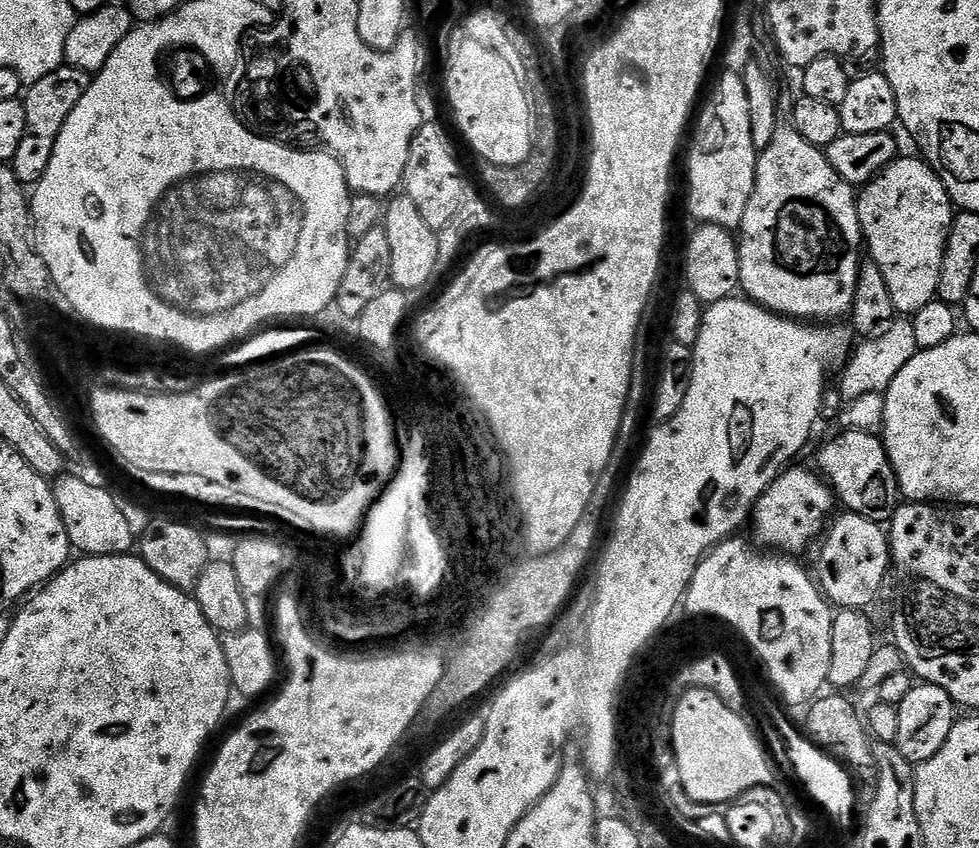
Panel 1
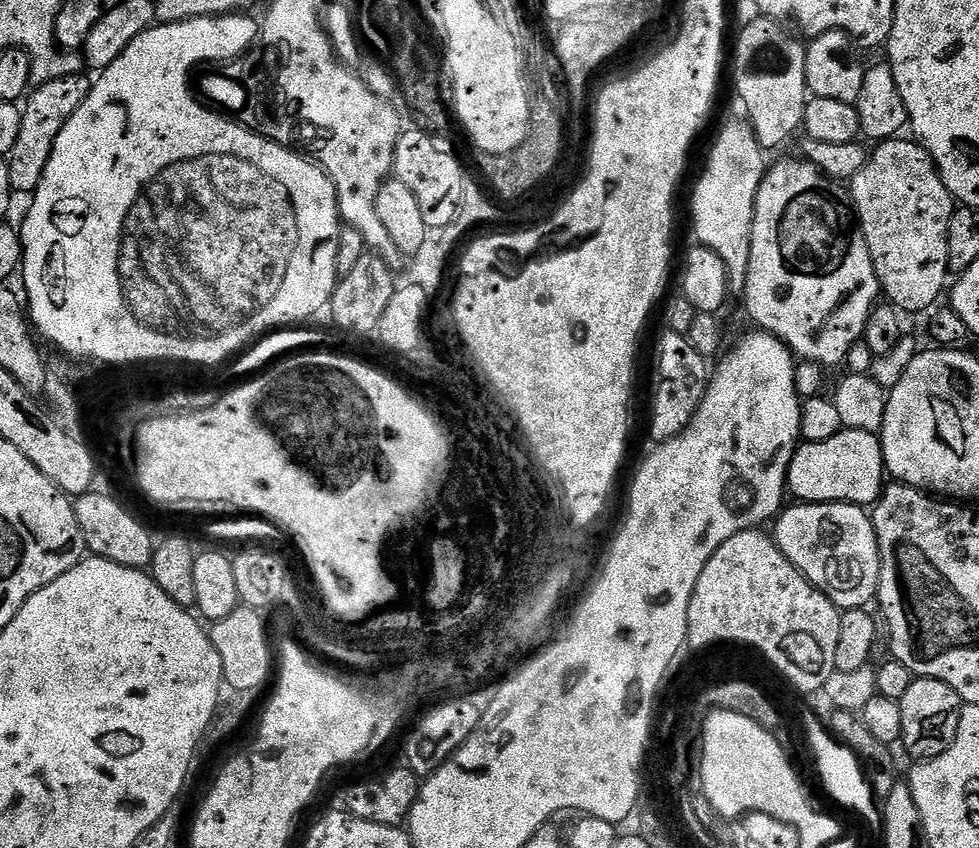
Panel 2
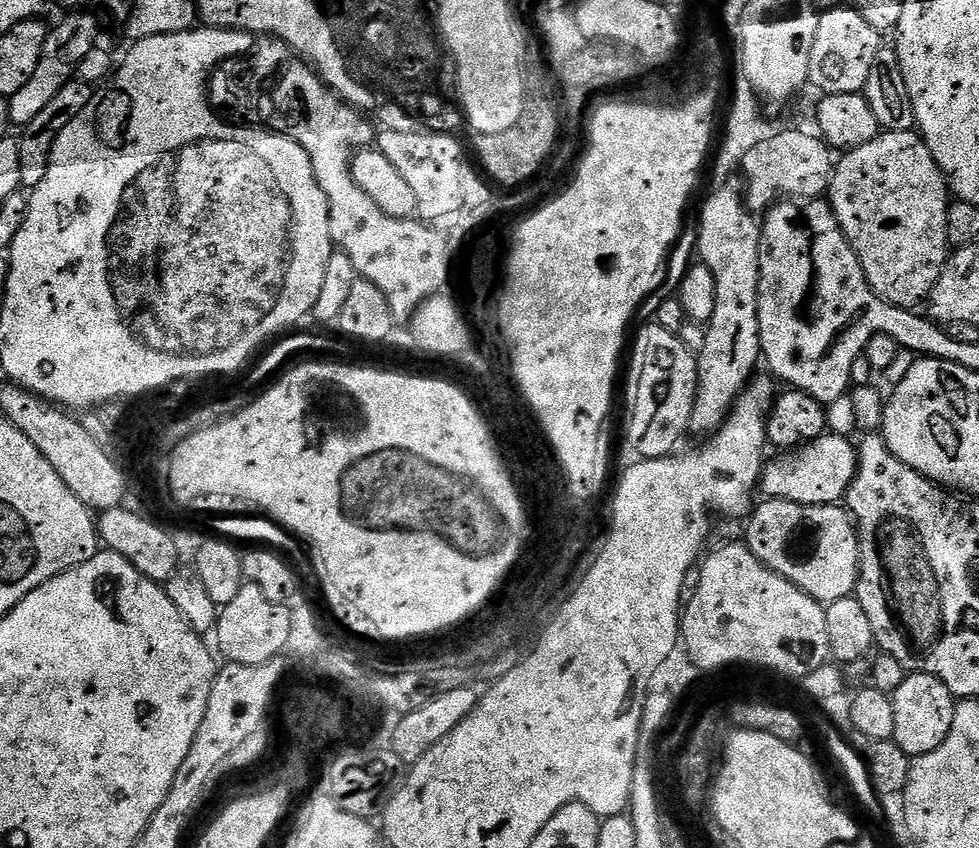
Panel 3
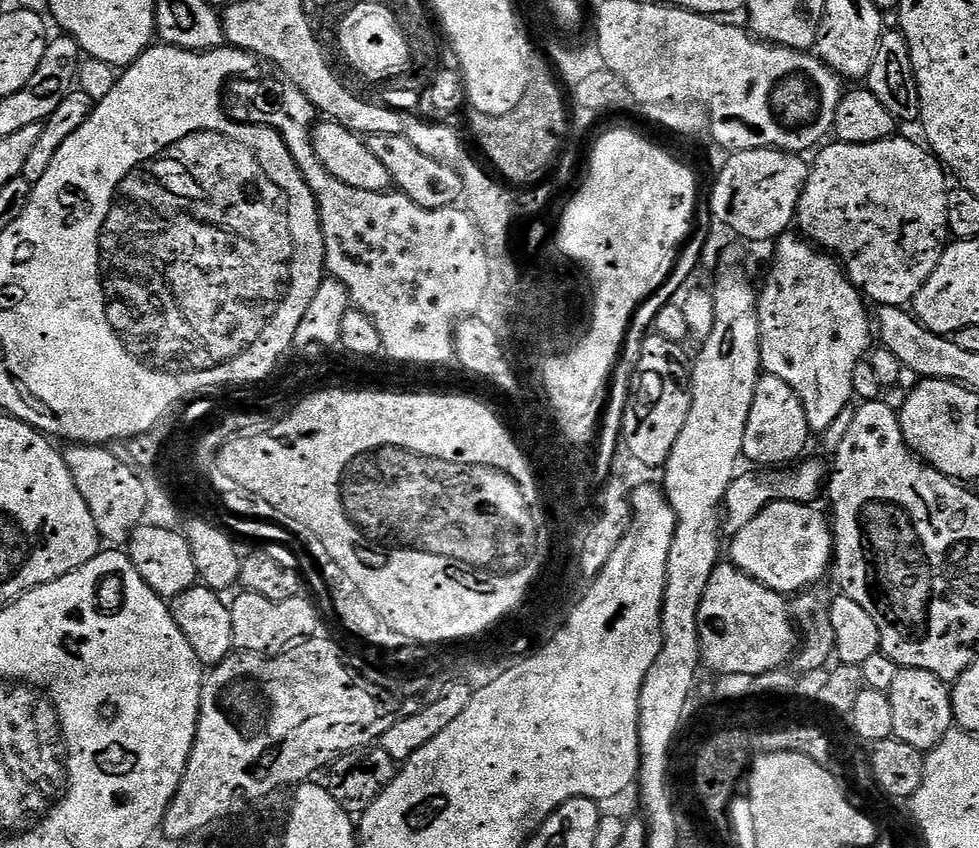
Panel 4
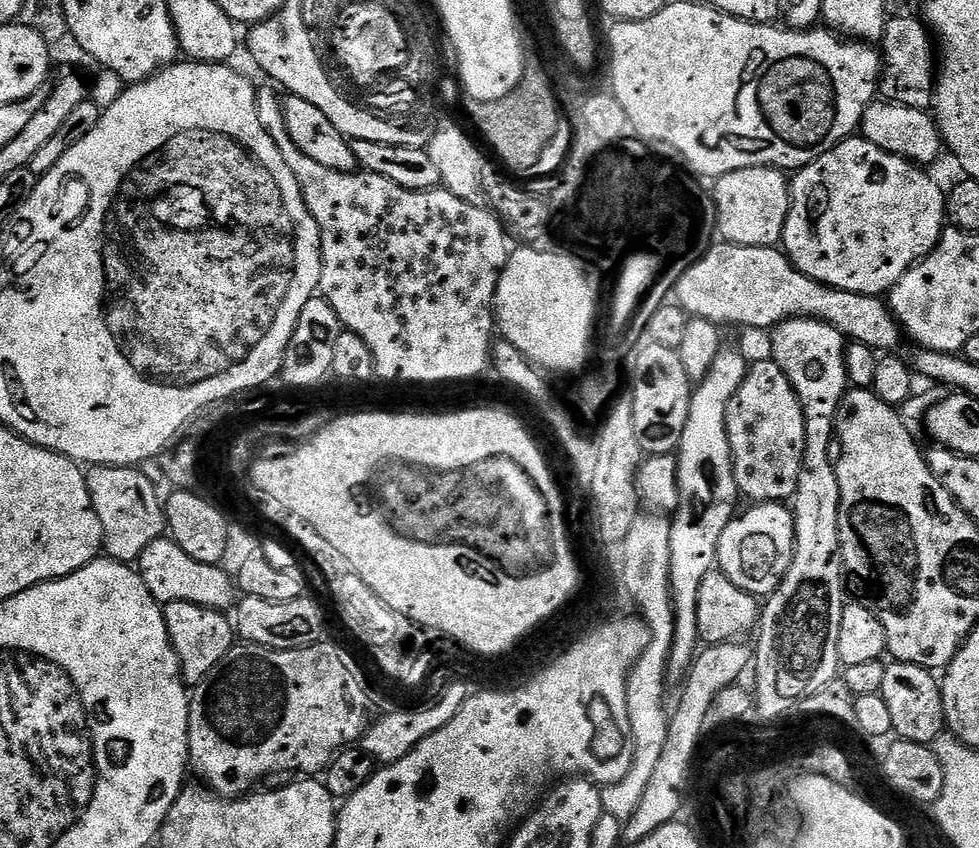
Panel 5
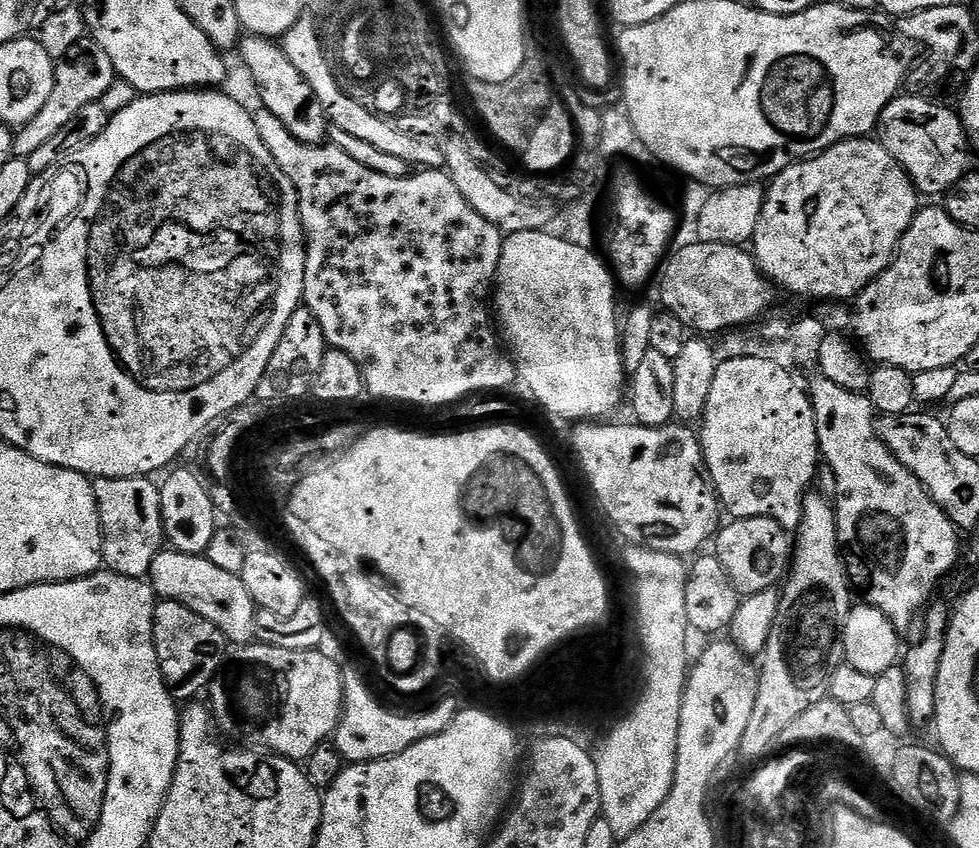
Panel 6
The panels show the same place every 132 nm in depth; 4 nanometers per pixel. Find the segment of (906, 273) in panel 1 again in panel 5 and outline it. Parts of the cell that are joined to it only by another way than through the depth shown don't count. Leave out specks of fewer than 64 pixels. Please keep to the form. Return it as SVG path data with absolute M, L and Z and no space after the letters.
M849 138L840 144L835 144L829 152L822 154L805 168L799 169L791 177L788 190L790 202L788 203L788 213L786 214L784 233L782 235L782 251L784 255L802 274L806 274L823 284L828 284L831 288L846 290L854 294L883 297L891 292L894 285L898 282L898 278L902 278L902 274L906 270L912 268L912 265L917 264L918 261L923 260L936 247L940 234L946 227L944 214L945 189L943 187L940 189L924 172L927 171L921 165L911 160L903 160L901 156L890 154L863 138Z

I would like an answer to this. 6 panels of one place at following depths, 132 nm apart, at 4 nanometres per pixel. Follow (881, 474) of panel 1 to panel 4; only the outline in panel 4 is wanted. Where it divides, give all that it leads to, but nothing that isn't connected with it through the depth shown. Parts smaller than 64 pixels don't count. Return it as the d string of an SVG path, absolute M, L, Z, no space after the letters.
M805 459L795 466L781 468L751 469L739 473L727 490L722 508L721 531L725 537L737 535L747 523L752 522L762 509L775 501L792 501L795 504L809 504L823 491L826 482L826 466L816 460Z

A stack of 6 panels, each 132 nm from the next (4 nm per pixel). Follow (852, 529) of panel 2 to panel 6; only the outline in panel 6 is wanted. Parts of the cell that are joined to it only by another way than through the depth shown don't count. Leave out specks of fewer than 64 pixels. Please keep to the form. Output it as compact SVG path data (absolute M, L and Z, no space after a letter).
M750 518L725 523L714 537L715 544L714 555L718 562L722 562L722 570L726 570L729 582L736 587L741 597L777 587L789 571L793 549L789 533L770 518Z

